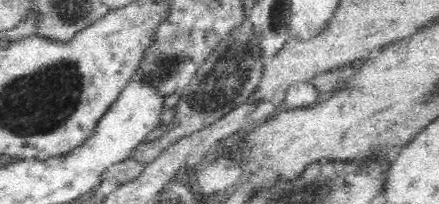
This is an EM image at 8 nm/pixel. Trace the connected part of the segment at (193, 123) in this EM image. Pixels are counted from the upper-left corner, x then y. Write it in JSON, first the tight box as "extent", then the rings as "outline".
{"extent":[131,16,266,165],"outline":[[[247,16],[240,27],[234,27],[230,35],[218,43],[217,48],[197,69],[192,81],[181,92],[175,105],[176,115],[172,121],[172,129],[159,139],[138,145],[132,151],[131,159],[144,165],[153,163],[176,141],[217,123],[219,119],[231,113],[232,109],[244,105],[261,82],[265,61],[266,59],[261,57],[259,39],[253,32],[252,22]]]}

